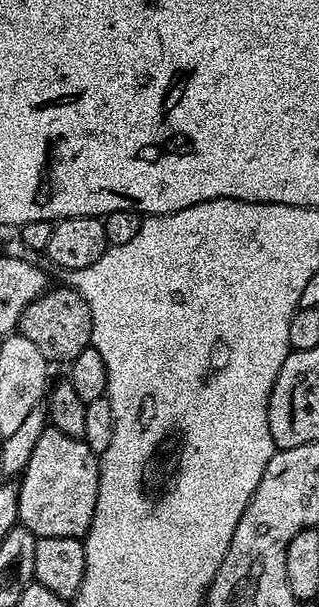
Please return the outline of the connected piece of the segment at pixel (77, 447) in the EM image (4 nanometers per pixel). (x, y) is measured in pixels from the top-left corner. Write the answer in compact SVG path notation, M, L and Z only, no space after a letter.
M48 428L41 436L41 440L37 442L37 448L33 448L33 456L29 460L29 464L23 469L21 481L23 484L18 487L19 492L19 522L29 532L33 532L36 538L78 538L82 539L86 535L87 529L91 527L91 521L95 515L97 508L97 500L99 499L99 463L100 459L89 448L89 444L82 438L74 438L73 436L65 436L65 432Z

